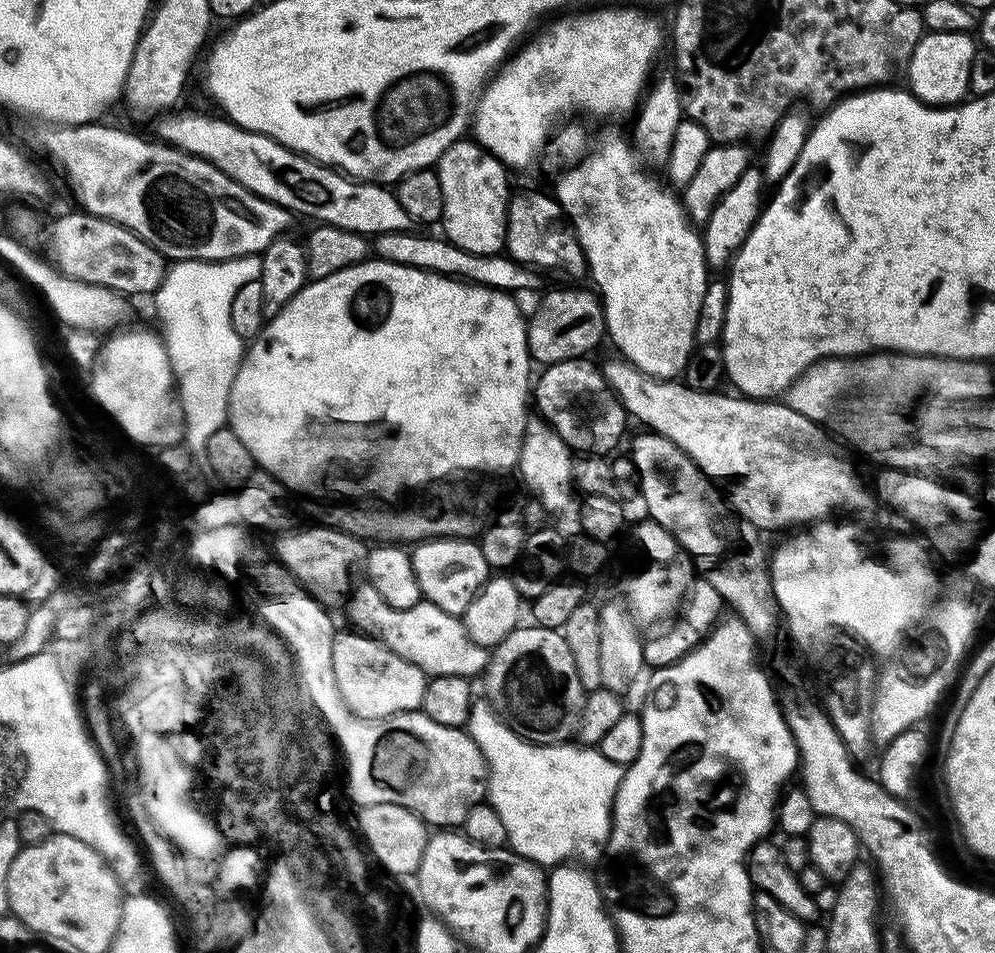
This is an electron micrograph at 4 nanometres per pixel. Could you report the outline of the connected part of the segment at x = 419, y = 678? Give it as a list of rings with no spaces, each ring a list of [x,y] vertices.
[[[337,631],[332,647],[334,678],[338,678],[338,690],[348,709],[367,720],[417,711],[424,702],[426,677],[422,669],[391,652],[379,640],[356,632]]]

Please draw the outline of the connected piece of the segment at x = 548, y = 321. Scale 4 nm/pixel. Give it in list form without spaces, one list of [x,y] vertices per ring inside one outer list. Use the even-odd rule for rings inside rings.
[[[560,288],[557,292],[548,292],[540,300],[540,305],[533,310],[532,316],[527,317],[528,325],[528,355],[537,365],[547,366],[566,362],[567,360],[579,360],[587,357],[600,344],[600,335],[606,332],[604,323],[604,306],[600,303],[595,291],[587,292],[584,288]]]

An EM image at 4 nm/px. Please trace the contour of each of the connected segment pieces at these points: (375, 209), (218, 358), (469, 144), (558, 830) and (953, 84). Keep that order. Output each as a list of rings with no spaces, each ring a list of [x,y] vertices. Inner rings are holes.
[[[176,114],[165,115],[159,121],[159,139],[163,143],[210,162],[246,190],[282,206],[297,217],[309,216],[316,220],[312,222],[329,224],[347,232],[359,232],[368,238],[382,232],[406,232],[413,227],[410,214],[402,210],[391,187],[357,180],[317,160],[291,152],[261,132],[240,128],[227,118],[215,120],[212,116],[172,115]]]
[[[235,256],[232,260],[177,260],[164,273],[164,281],[160,283],[159,288],[154,293],[156,299],[156,312],[160,315],[160,324],[164,327],[162,331],[162,343],[168,349],[168,357],[170,358],[170,366],[172,367],[172,375],[174,377],[175,387],[178,389],[178,399],[180,401],[180,411],[184,413],[184,430],[182,433],[182,443],[184,443],[193,452],[196,448],[201,448],[207,453],[210,437],[218,434],[218,430],[222,430],[228,423],[228,403],[230,402],[230,390],[234,386],[234,378],[240,369],[240,362],[244,358],[246,351],[245,341],[238,338],[238,334],[234,334],[234,326],[230,326],[230,305],[234,303],[234,294],[238,294],[238,290],[242,290],[242,286],[246,286],[246,282],[254,282],[260,279],[260,257],[255,256]]]
[[[461,138],[442,153],[434,165],[442,182],[443,235],[454,246],[479,256],[499,256],[505,251],[508,221],[509,169],[497,156],[468,138]]]
[[[487,702],[473,703],[472,712],[468,715],[466,731],[471,736],[472,741],[482,750],[484,760],[488,764],[488,794],[487,799],[490,801],[494,810],[498,810],[498,818],[502,818],[502,826],[506,826],[508,835],[507,847],[516,852],[519,856],[525,856],[528,860],[533,860],[541,866],[560,866],[577,852],[580,856],[592,856],[596,852],[595,844],[603,845],[607,841],[609,832],[612,831],[612,803],[616,801],[616,791],[624,777],[624,768],[621,765],[610,762],[600,753],[599,747],[596,746],[577,746],[572,742],[562,744],[532,744],[529,740],[523,740],[521,736],[514,731],[497,713],[492,711],[492,705]]]
[[[966,32],[925,34],[918,46],[914,46],[914,54],[910,58],[910,66],[906,73],[906,80],[912,83],[912,95],[929,106],[955,106],[961,103],[969,95],[970,66],[977,50],[977,41]]]

